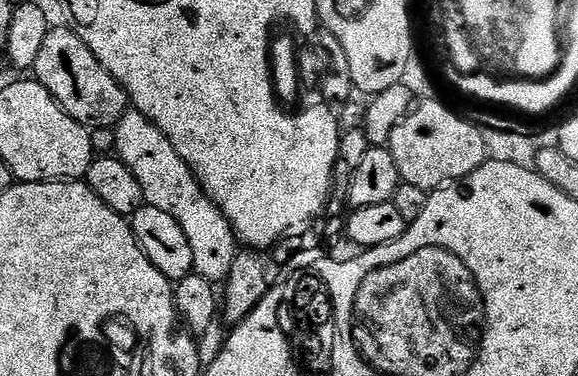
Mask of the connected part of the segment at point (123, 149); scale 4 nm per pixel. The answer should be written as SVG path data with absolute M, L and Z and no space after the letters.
M128 109L114 129L114 154L127 166L129 173L137 177L144 204L169 213L169 217L173 217L173 221L177 221L185 232L189 249L193 249L194 274L205 277L212 285L226 283L237 254L237 240L223 210L204 193L187 162L177 157L177 149L173 149L169 137L165 137L165 133L161 133L161 129L157 129L149 117L140 111Z

